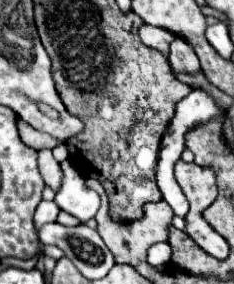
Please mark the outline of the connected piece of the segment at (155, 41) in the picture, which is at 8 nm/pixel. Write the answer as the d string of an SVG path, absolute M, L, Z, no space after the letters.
M144 24L144 26L140 28L140 40L142 40L146 46L162 52L164 56L168 56L168 48L170 48L170 44L172 44L174 38L176 38L176 36L170 34L168 30L162 30L162 28L156 28L156 26L150 26L150 24Z

